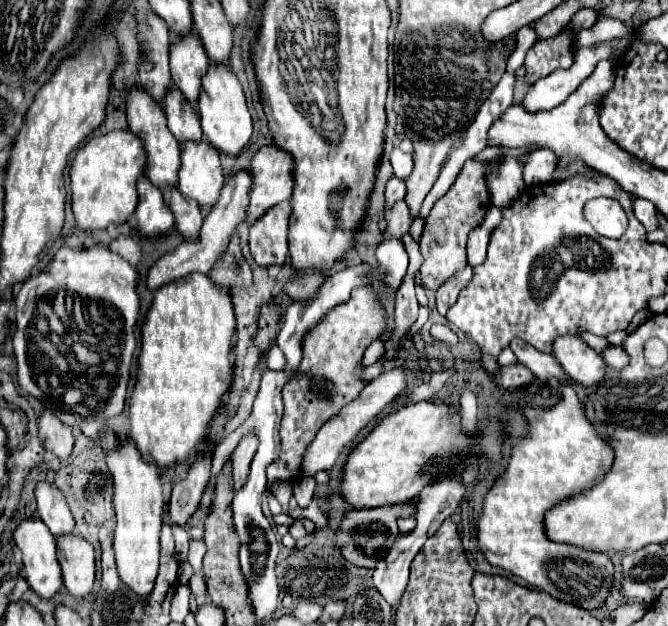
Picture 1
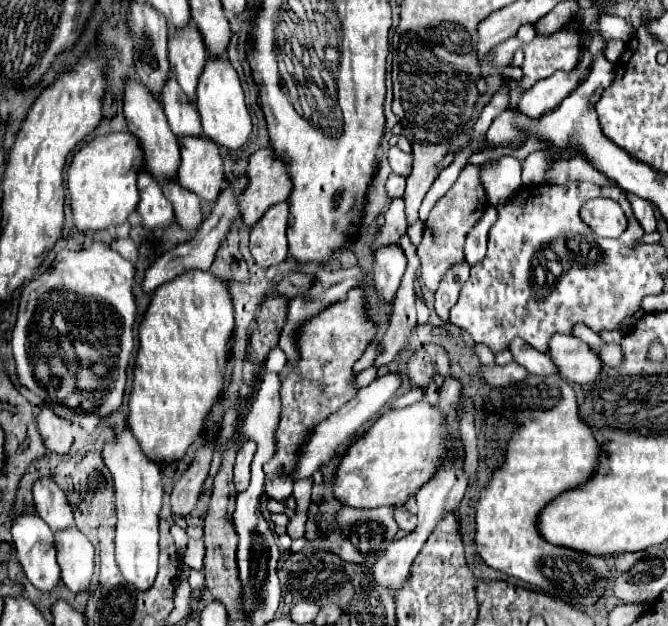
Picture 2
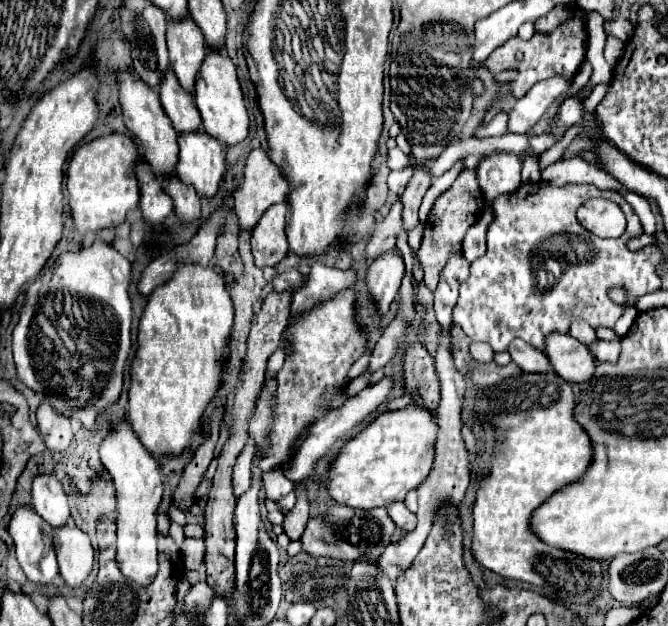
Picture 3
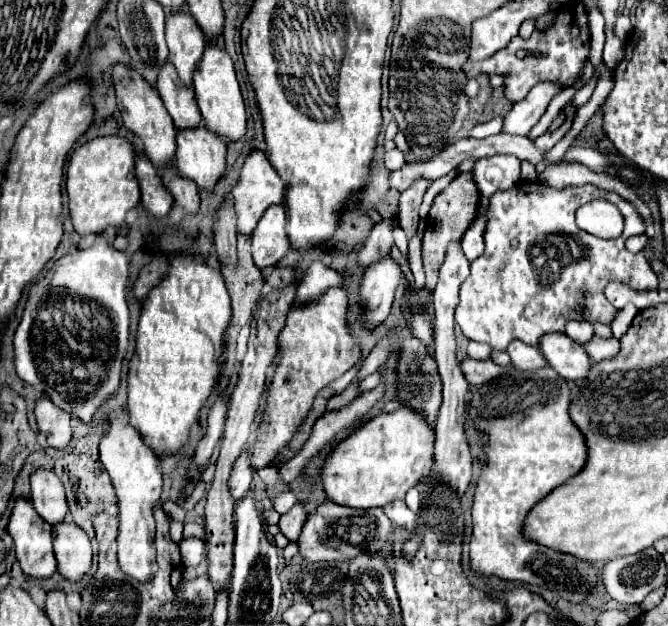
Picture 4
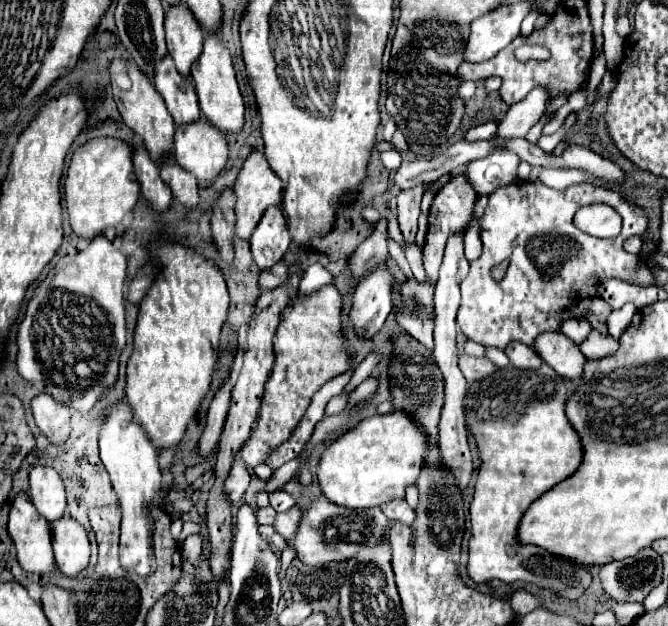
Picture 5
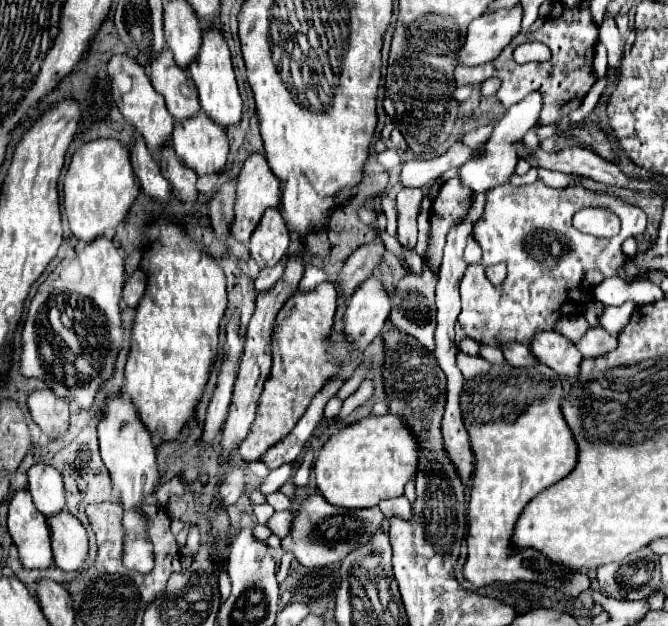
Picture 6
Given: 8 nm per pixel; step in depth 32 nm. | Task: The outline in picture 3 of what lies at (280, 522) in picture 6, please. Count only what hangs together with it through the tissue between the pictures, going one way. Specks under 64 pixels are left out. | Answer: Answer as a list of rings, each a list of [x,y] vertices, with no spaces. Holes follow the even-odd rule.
[[[300,482],[296,484],[294,488],[296,492],[296,506],[286,514],[286,522],[284,522],[284,532],[288,534],[290,540],[300,540],[302,534],[304,534],[304,528],[306,528],[306,522],[310,518],[308,514],[308,490],[306,490],[306,484]]]

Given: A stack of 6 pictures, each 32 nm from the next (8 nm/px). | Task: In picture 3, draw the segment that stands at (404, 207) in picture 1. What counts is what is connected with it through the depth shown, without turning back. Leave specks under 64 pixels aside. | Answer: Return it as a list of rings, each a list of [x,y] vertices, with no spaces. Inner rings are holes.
[[[396,200],[396,202],[390,206],[384,222],[380,222],[380,224],[374,226],[372,238],[370,238],[368,248],[366,248],[366,256],[374,260],[380,252],[386,252],[388,248],[394,248],[394,246],[396,246],[396,236],[398,236],[398,232],[402,232],[402,230],[404,230],[402,202]]]

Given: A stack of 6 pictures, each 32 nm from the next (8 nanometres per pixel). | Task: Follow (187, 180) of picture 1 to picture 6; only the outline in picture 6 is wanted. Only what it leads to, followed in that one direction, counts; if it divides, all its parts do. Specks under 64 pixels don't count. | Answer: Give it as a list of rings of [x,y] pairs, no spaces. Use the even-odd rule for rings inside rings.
[[[204,112],[188,124],[174,124],[172,146],[182,164],[196,172],[196,176],[218,174],[228,156],[228,138],[224,128],[216,128]]]

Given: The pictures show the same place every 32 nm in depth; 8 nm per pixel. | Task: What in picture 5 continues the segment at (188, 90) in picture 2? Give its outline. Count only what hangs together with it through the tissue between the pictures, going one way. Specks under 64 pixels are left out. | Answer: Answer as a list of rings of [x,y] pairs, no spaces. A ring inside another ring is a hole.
[[[180,4],[180,8],[172,8],[172,12],[166,10],[164,26],[168,52],[182,78],[188,80],[192,64],[202,54],[204,30],[200,28],[200,24],[196,24],[196,18],[192,16],[192,12],[188,12],[186,4]]]

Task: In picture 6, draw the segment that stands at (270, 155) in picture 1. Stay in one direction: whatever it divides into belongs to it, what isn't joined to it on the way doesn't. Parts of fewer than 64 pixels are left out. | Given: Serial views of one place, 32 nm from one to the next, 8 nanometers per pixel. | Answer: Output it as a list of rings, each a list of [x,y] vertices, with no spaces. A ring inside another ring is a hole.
[[[252,154],[244,162],[238,178],[236,178],[236,204],[234,204],[234,224],[232,236],[252,236],[254,228],[258,226],[262,214],[270,206],[280,204],[280,180],[270,170],[266,158],[262,154]]]

